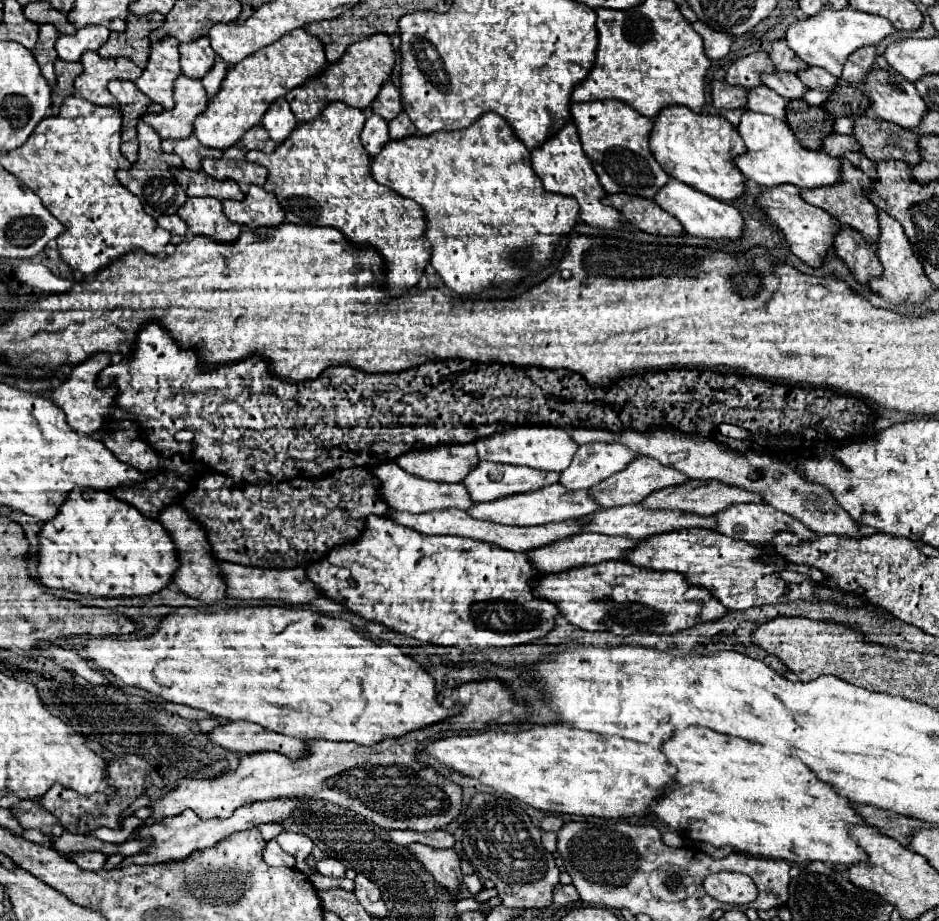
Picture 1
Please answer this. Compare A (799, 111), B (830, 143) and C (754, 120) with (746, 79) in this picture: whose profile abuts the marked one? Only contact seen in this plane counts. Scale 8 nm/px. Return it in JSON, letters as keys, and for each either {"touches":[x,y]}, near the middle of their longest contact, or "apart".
{"A":"apart","B":"apart","C":"apart"}

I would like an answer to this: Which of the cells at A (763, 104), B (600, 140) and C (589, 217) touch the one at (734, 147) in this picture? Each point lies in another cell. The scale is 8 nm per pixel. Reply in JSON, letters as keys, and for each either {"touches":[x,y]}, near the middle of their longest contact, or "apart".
{"A":"apart","B":{"touches":[653,154]},"C":"apart"}

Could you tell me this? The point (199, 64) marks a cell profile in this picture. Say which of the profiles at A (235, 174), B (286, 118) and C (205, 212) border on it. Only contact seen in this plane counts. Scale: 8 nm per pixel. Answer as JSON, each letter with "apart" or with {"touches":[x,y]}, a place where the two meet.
{"A":"apart","B":"apart","C":"apart"}

